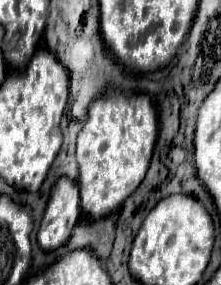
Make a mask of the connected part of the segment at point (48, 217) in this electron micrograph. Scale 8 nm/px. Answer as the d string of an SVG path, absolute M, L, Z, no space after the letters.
M58 179L52 189L48 207L44 211L40 229L38 229L38 245L44 251L54 251L62 247L72 233L80 217L80 189L70 179Z

